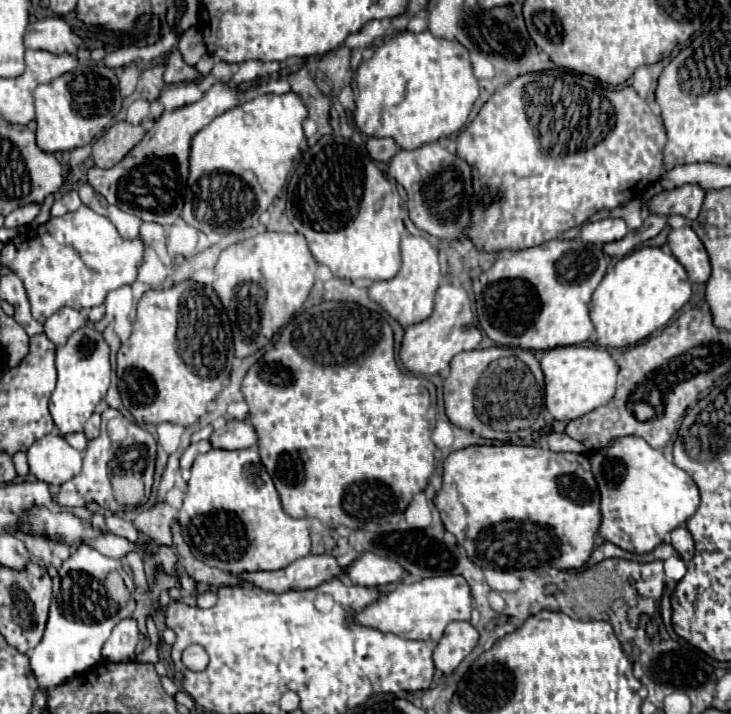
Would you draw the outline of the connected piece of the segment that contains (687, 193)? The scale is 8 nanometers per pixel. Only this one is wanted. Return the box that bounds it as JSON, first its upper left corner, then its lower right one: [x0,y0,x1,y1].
[647,185,705,219]

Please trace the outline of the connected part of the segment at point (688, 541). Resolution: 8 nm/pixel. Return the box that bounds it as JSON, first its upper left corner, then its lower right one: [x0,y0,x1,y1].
[671,527,695,563]

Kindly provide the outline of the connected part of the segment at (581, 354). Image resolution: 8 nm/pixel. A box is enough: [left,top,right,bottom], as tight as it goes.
[541,345,619,421]

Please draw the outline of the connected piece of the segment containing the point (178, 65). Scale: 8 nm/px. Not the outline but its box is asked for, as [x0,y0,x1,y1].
[163,47,199,85]

